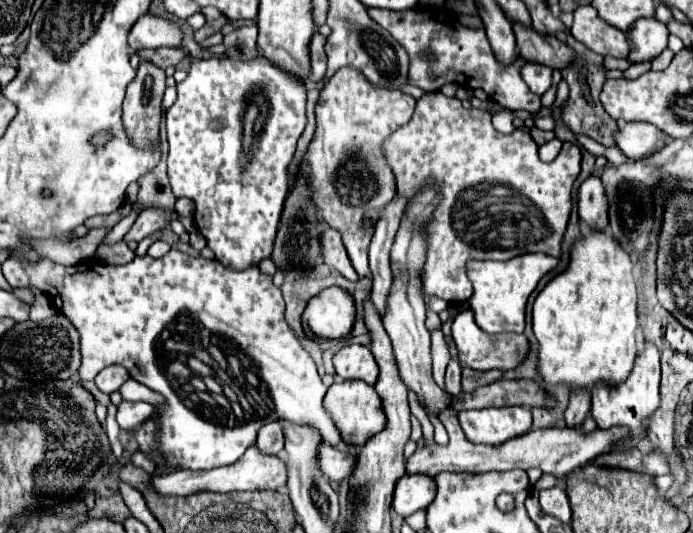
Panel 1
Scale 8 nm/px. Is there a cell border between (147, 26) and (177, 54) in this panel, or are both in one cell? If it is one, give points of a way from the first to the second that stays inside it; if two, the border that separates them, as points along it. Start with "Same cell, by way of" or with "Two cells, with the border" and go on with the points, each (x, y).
Two cells, with the border (136, 53), (141, 49), (148, 48), (180, 48)

